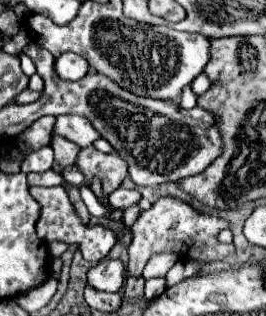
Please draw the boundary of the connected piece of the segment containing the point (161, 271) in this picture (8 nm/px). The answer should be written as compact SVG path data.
M156 254L144 268L144 278L154 278L154 276L166 276L166 272L178 262L178 254Z

